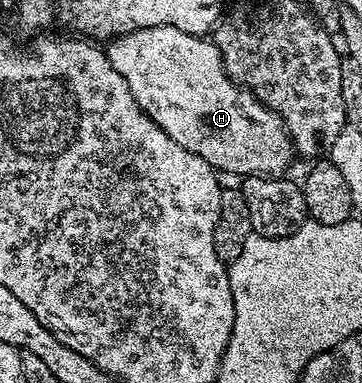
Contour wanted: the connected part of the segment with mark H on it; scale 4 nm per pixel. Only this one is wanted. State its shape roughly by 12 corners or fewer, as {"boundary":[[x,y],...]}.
{"boundary":[[137,28],[106,51],[178,146],[237,178],[287,173],[284,119],[211,39]]}

